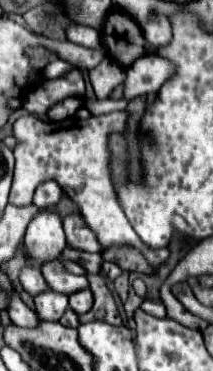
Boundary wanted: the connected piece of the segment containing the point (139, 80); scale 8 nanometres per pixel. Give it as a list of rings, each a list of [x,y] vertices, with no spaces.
[[[157,56],[139,58],[131,68],[127,68],[127,84],[123,88],[123,98],[129,102],[137,96],[155,94],[159,86],[173,74],[173,64]]]

